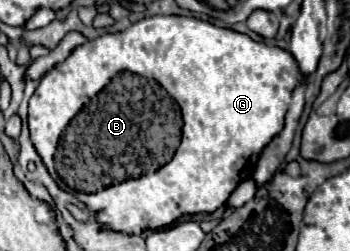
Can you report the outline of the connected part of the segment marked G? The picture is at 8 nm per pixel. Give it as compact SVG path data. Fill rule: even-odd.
M193 16L146 17L133 23L125 31L105 33L97 39L85 41L83 45L73 49L73 53L63 63L55 65L49 73L45 73L33 97L29 99L29 113L27 113L29 137L35 151L41 155L49 175L55 179L55 183L61 189L73 193L79 201L83 201L95 213L95 221L99 225L115 233L141 235L147 229L169 227L183 215L217 211L241 181L251 179L259 153L283 129L285 113L291 103L293 89L295 85L299 85L299 77L301 77L299 65L295 65L295 57L291 57L287 49L253 41L249 35L237 33L233 29L217 27L209 21L201 21ZM119 71L131 71L135 75L157 81L177 101L183 115L181 145L177 147L173 159L161 169L157 169L155 173L143 175L139 179L127 179L123 183L105 187L97 193L85 195L71 191L67 185L63 185L63 181L59 181L53 169L53 155L57 149L57 141L65 131L65 127L69 125L69 121L81 111L81 107L91 97L95 97Z

